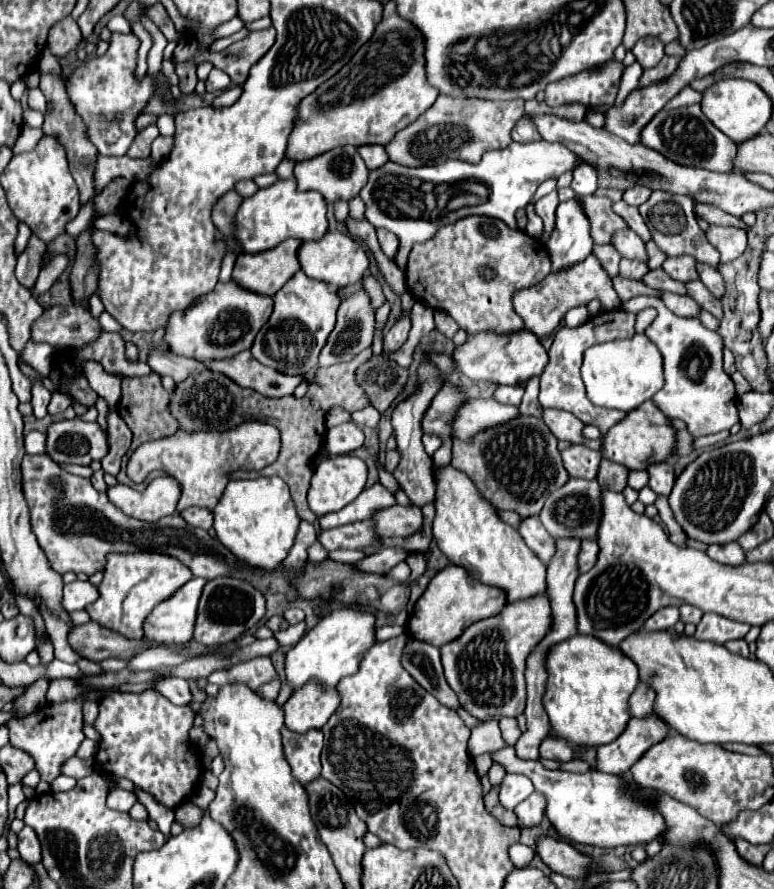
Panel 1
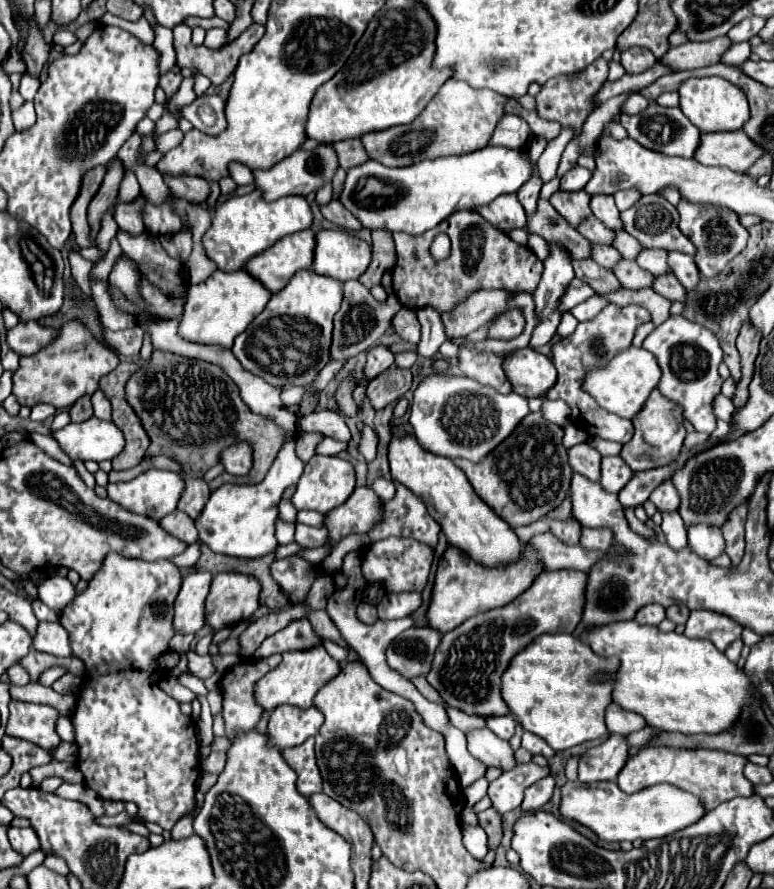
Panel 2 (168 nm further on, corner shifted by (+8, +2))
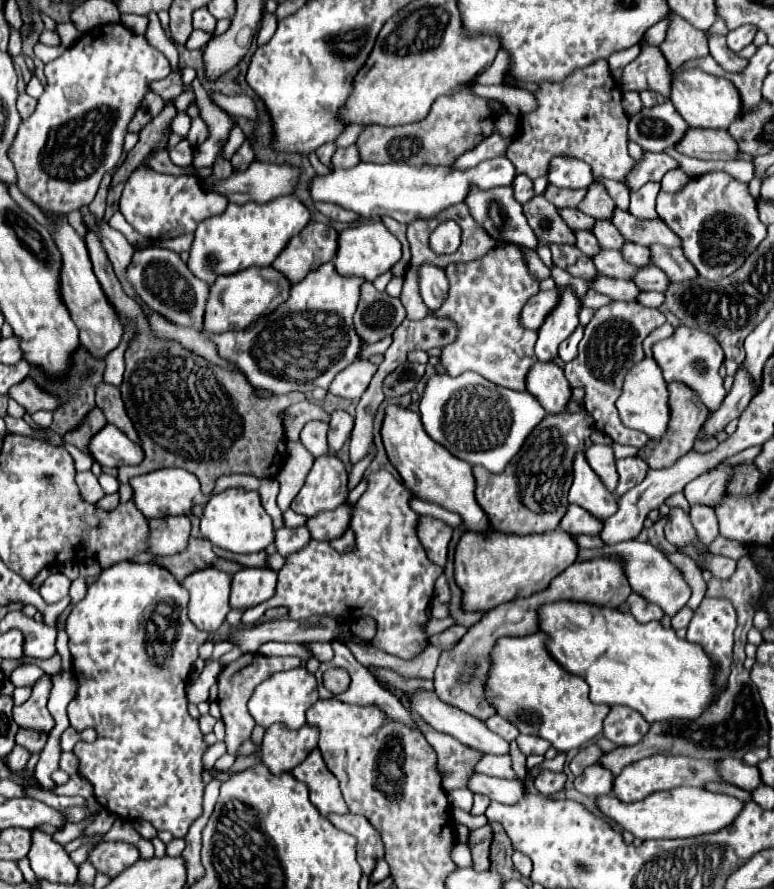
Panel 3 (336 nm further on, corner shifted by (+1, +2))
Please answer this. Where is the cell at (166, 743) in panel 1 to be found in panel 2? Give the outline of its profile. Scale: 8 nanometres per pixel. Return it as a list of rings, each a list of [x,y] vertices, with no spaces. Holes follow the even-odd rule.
[[[109,553],[87,589],[61,613],[61,625],[69,633],[73,657],[81,659],[85,665],[75,711],[71,715],[79,757],[77,767],[83,773],[83,781],[101,799],[135,803],[141,819],[157,823],[167,831],[197,807],[195,783],[201,771],[195,723],[191,717],[185,717],[179,703],[159,687],[163,675],[159,671],[159,657],[169,651],[169,641],[175,635],[173,603],[179,587],[181,573],[167,559],[149,563]],[[145,675],[153,675],[153,681],[143,681]]]

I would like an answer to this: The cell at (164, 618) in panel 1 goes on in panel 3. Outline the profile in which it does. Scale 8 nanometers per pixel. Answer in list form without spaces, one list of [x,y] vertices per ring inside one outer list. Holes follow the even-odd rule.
[[[208,567],[196,571],[184,579],[184,587],[190,593],[188,603],[188,619],[202,631],[214,633],[226,619],[230,611],[228,595],[230,595],[232,577],[220,569]]]

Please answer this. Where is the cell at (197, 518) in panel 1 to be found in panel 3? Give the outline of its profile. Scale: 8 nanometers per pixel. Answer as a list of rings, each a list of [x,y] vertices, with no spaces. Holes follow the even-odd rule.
[[[186,515],[150,521],[150,547],[154,555],[176,555],[188,547],[190,519]]]

